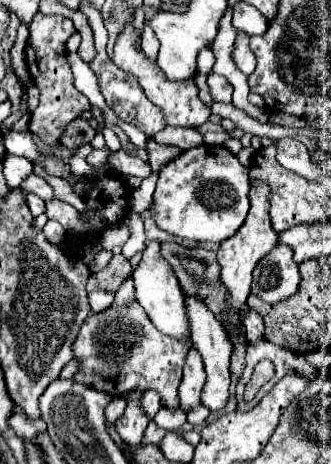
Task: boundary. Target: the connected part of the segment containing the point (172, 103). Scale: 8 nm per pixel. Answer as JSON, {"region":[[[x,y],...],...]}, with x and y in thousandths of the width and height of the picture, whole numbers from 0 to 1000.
{"region":[[[378,56],[378,65],[366,69],[353,95],[347,95],[347,116],[341,116],[341,134],[378,151],[414,164],[426,190],[438,194],[444,211],[486,233],[492,250],[498,250],[498,267],[505,272],[571,272],[571,276],[595,276],[613,263],[631,259],[637,250],[637,233],[625,233],[619,224],[607,224],[601,207],[595,207],[595,185],[583,172],[559,172],[559,177],[517,177],[498,168],[498,159],[480,151],[480,142],[468,134],[450,134],[444,121],[420,108],[408,108],[408,82],[414,69],[402,56]]]}

